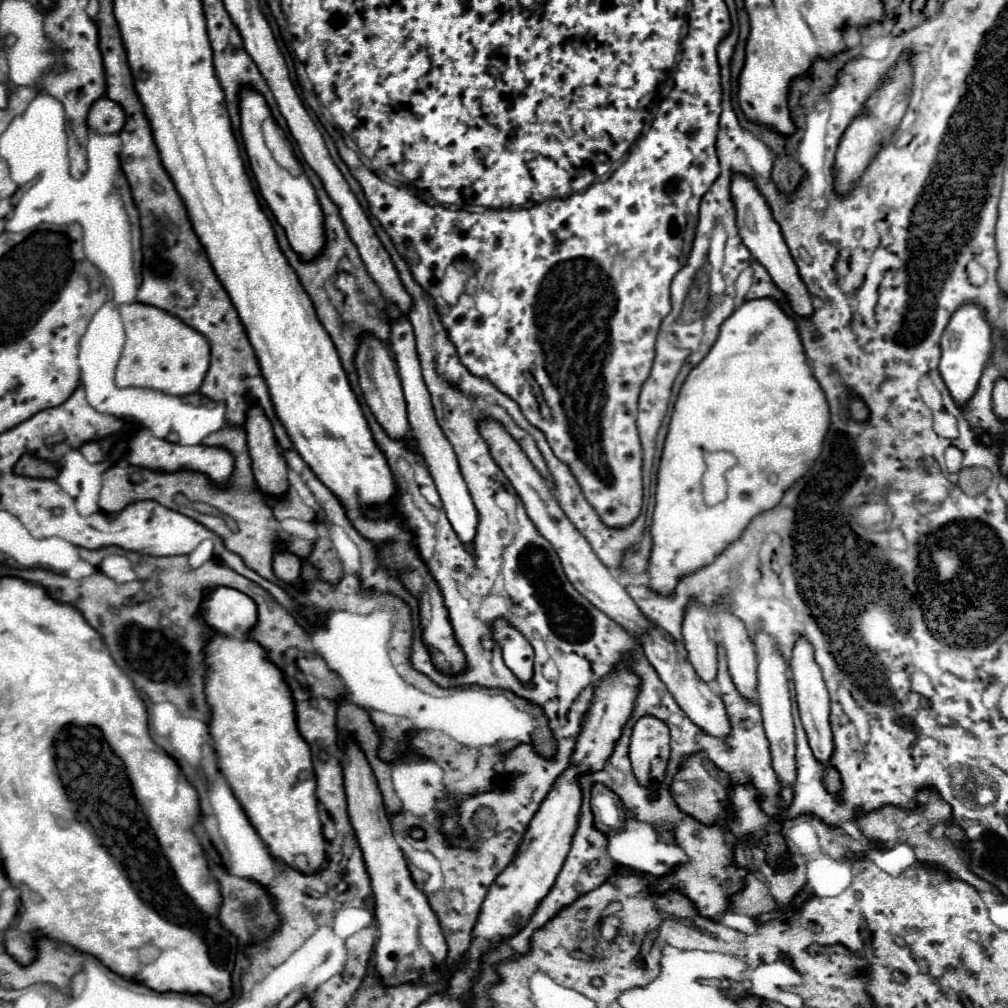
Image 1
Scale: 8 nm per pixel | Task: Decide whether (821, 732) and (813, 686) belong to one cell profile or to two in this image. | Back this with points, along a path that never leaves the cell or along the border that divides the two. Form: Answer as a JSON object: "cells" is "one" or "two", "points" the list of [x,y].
{"cells":"one","points":[[815,703]]}

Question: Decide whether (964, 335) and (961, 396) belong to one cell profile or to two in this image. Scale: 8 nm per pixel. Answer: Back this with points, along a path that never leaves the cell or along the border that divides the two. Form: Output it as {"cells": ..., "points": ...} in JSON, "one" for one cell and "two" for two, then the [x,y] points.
{"cells":"one","points":[[968,366]]}

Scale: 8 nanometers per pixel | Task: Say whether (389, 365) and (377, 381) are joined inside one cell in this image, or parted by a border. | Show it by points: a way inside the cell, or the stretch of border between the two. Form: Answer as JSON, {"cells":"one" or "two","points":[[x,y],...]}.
{"cells":"one","points":[[377,363]]}

